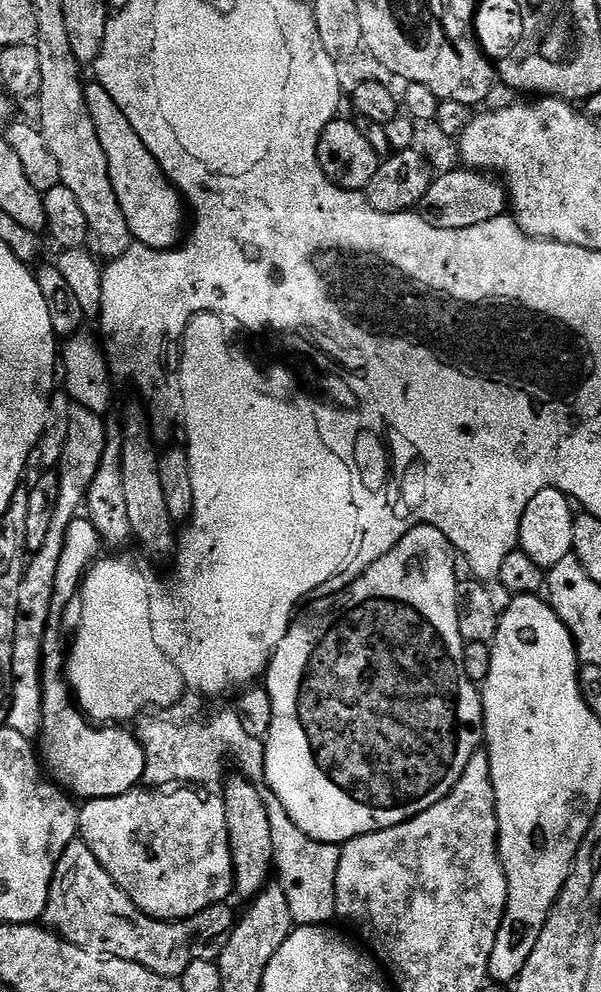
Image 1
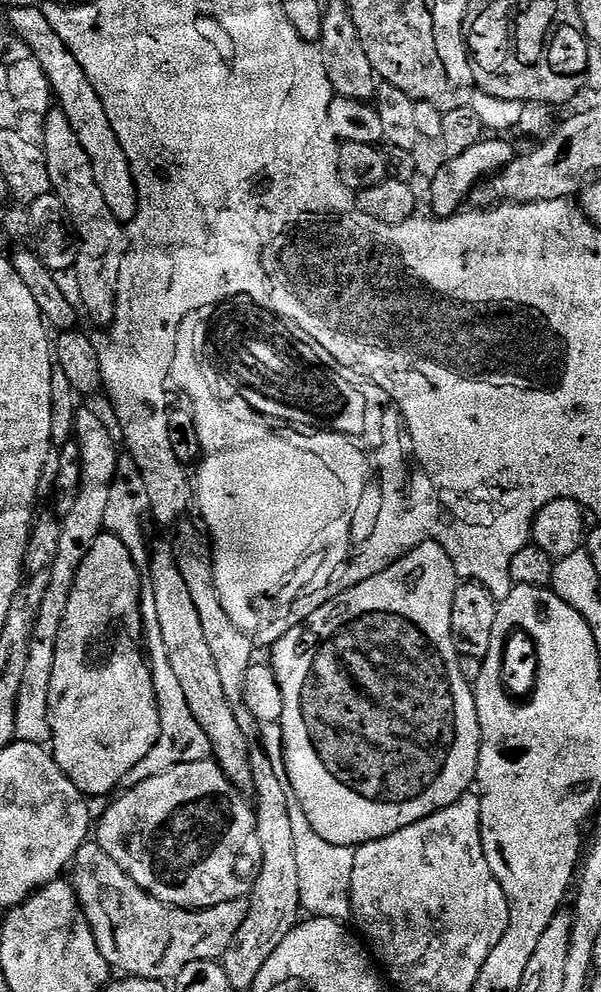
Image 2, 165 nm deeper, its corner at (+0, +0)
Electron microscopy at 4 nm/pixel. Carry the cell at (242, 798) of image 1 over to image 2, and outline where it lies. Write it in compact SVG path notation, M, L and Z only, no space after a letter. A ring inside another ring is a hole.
M160 540L157 544L155 541L150 552L150 582L154 586L154 606L158 610L158 622L162 622L166 654L170 654L174 672L178 674L178 680L186 690L186 700L190 702L190 710L198 726L202 726L202 730L206 730L206 738L210 738L211 759L216 761L217 766L237 788L244 790L254 778L254 770L250 766L254 744L244 733L242 726L238 726L237 705L226 698L226 690L222 687L222 678L214 662L214 653L206 643L206 634L202 630L202 618L198 618L198 606L194 606L186 578L182 578L177 549L173 545L172 548L166 541Z

